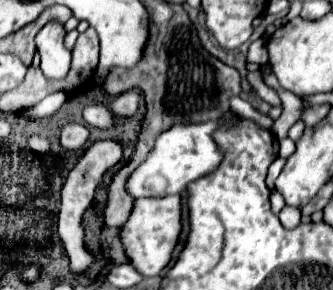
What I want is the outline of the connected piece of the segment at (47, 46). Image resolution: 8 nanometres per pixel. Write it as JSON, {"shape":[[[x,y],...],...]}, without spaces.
{"shape":[[[50,20],[38,34],[36,34],[36,46],[38,54],[42,58],[40,68],[48,80],[60,80],[66,78],[70,70],[70,50],[64,46],[64,24],[58,20]]]}

